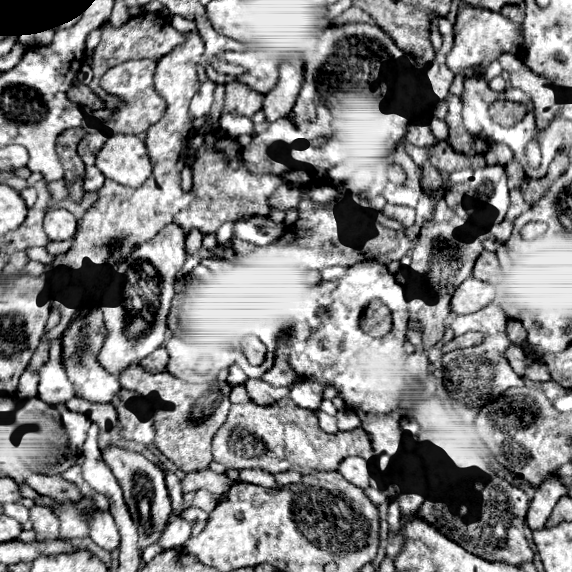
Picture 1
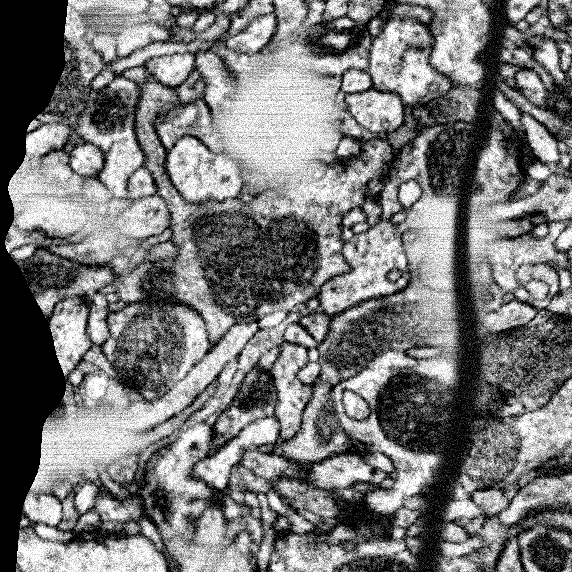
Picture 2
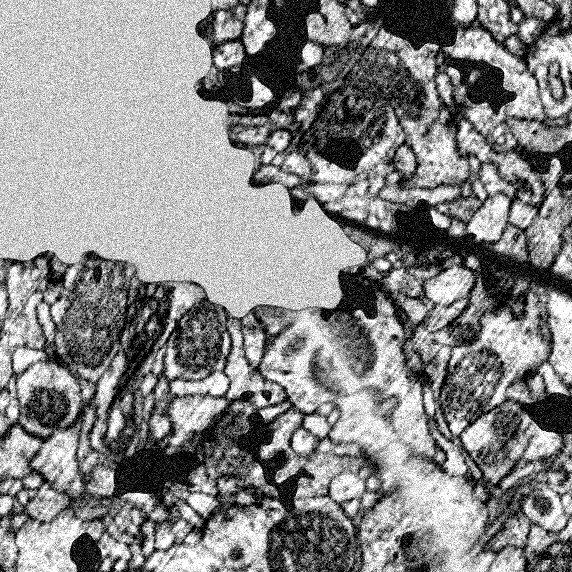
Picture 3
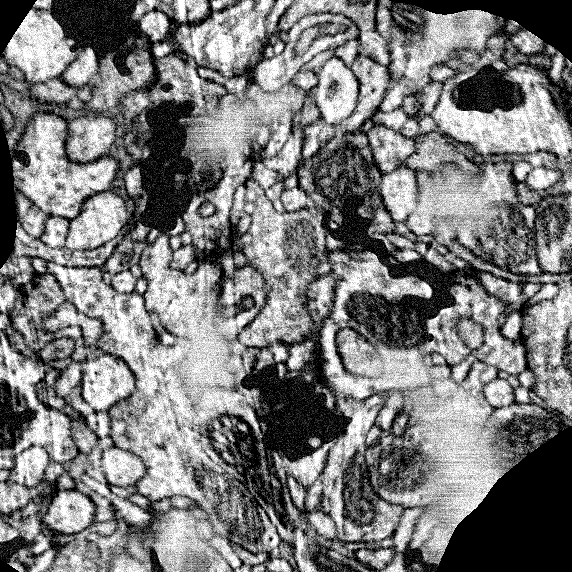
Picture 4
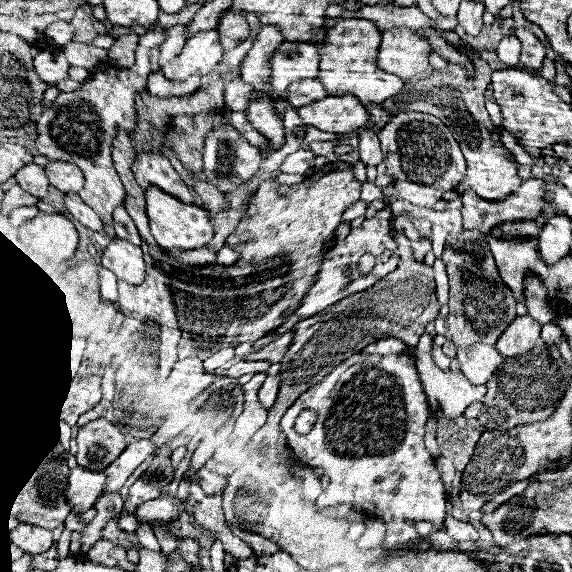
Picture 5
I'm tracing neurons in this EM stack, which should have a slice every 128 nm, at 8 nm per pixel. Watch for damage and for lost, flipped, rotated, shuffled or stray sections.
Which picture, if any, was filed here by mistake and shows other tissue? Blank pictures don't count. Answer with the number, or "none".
none

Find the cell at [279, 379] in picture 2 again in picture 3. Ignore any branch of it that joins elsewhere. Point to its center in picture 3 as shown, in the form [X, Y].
[247, 384]

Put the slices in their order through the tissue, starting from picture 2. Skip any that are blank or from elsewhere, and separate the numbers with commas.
2, 5, 3, 4, 1

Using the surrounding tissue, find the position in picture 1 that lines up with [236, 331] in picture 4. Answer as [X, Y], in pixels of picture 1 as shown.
[233, 237]

